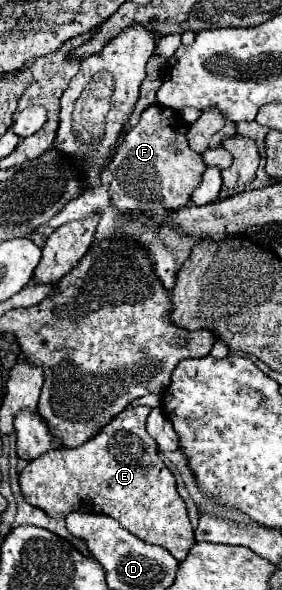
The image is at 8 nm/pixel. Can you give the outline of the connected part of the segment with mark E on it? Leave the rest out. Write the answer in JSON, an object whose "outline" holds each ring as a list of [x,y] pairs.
{"outline":[[[129,407],[121,411],[109,425],[105,425],[93,439],[75,449],[51,449],[37,459],[29,461],[21,471],[19,483],[27,503],[45,509],[49,515],[69,515],[71,511],[99,513],[109,515],[119,521],[129,533],[137,535],[145,543],[165,547],[177,561],[183,561],[195,543],[189,515],[181,495],[175,489],[175,477],[159,459],[157,443],[145,429],[145,419],[151,413],[151,407]]]}

